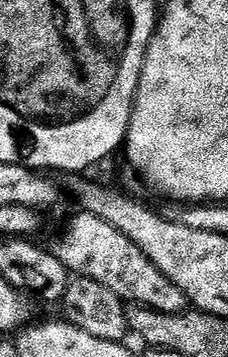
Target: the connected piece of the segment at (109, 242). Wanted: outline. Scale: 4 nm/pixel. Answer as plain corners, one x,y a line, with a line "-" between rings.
81,211
80,216
76,216
68,224
68,229
50,244
50,250
62,266
68,268
69,273
76,276
85,276
94,282
102,282
106,290
114,290
118,298
132,306
142,308
153,308
166,314
178,314
189,307
186,294
122,234
122,230
114,230
110,222
102,222
94,214

